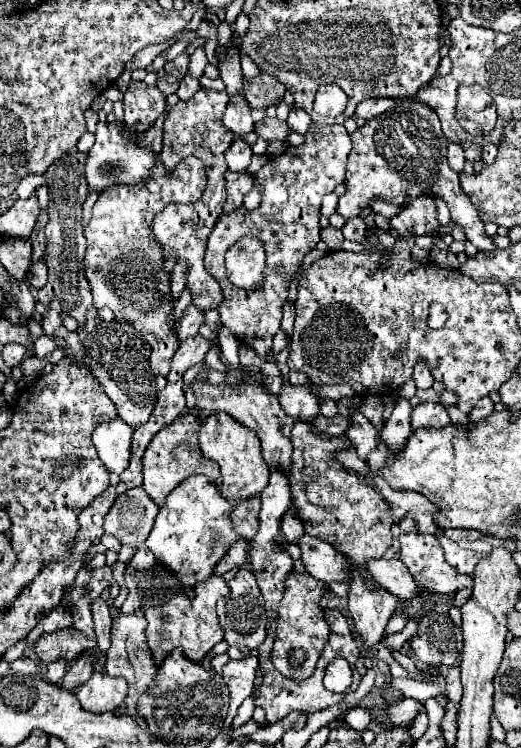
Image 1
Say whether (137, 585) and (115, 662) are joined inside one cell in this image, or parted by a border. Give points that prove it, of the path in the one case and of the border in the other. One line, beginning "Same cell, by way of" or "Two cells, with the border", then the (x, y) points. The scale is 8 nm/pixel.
Two cells, with the border (121, 609), (124, 614), (131, 614), (138, 608), (144, 611), (148, 621), (145, 631), (147, 645), (153, 654), (154, 662), (158, 666)

